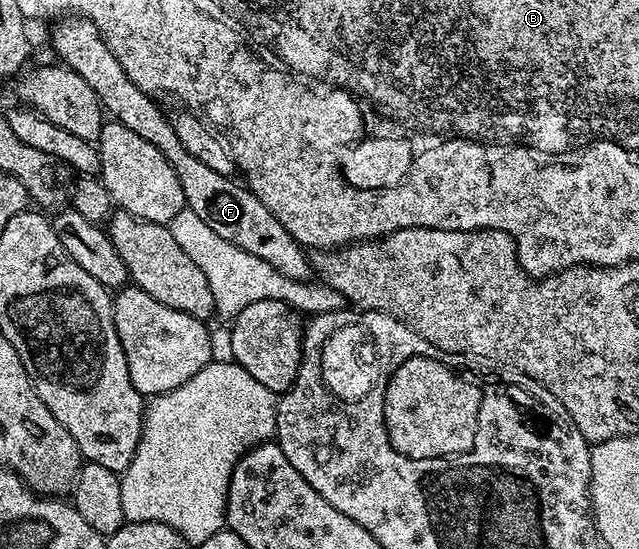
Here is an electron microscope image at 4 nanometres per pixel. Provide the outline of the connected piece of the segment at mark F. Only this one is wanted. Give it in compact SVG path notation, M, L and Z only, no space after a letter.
M71 17L68 23L59 21L54 24L55 27L51 31L51 47L59 54L58 62L62 66L68 67L71 71L76 71L81 77L85 77L85 81L89 81L89 89L93 89L93 93L99 99L99 105L104 112L114 122L125 125L125 129L133 129L133 133L137 133L137 137L145 137L145 141L149 141L149 145L153 145L163 154L165 159L169 161L169 165L173 165L173 171L177 173L177 181L181 181L181 193L185 207L197 213L210 229L213 229L217 236L224 241L229 241L230 245L235 245L245 253L251 253L255 257L267 261L278 273L283 273L285 277L295 280L310 280L313 275L313 263L307 255L304 248L298 241L290 235L285 229L285 225L281 225L281 221L277 221L269 209L265 209L265 205L252 191L248 191L242 182L234 183L236 180L230 175L222 175L221 173L213 173L213 169L209 169L209 165L205 165L202 161L197 161L197 157L193 157L193 153L189 153L189 149L185 149L185 145L181 145L181 137L177 137L177 133L173 129L169 115L166 115L161 108L155 104L156 100L148 95L146 91L142 91L137 85L133 85L133 81L129 81L129 73L125 73L125 69L121 69L121 61L117 61L117 57L113 57L113 53L109 49L106 39L97 29L97 25L93 25L91 19L82 17Z

